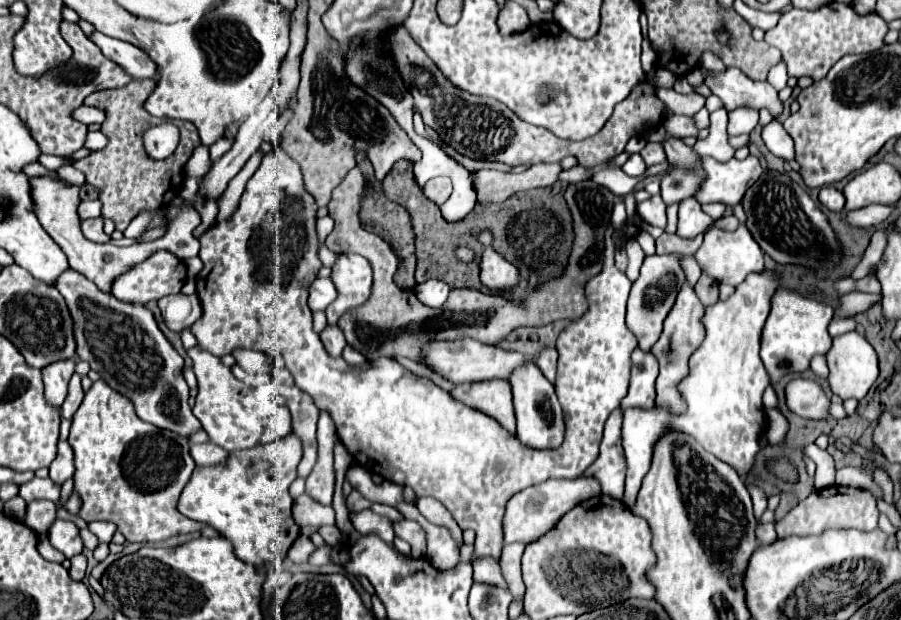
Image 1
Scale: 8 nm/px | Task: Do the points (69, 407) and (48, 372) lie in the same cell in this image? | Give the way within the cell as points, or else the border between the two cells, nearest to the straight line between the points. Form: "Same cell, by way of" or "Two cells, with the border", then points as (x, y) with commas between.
Two cells, with the border (60, 409), (63, 406), (64, 400), (67, 398), (68, 384), (71, 380), (71, 377), (73, 376), (73, 373), (75, 372)

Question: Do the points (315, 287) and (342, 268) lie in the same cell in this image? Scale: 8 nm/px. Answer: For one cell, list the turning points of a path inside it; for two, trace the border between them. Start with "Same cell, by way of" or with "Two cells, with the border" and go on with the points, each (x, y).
Two cells, with the border (325, 312), (327, 305), (338, 298), (338, 291), (335, 289), (335, 284), (330, 278)

